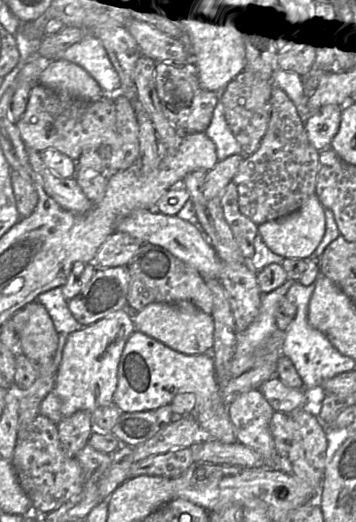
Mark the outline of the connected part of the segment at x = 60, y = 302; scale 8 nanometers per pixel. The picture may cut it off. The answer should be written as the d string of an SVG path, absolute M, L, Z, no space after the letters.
M55 287L38 295L37 300L47 309L58 335L58 348L53 357L53 363L59 367L62 361L66 340L74 331L83 328L68 308L68 300L62 287Z

